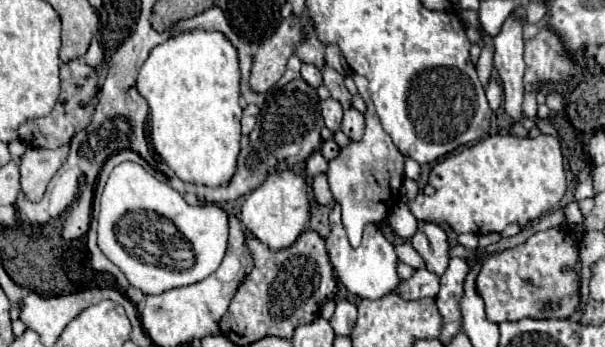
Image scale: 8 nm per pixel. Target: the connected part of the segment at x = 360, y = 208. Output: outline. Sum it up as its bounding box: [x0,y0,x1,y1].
[328,75,404,245]

